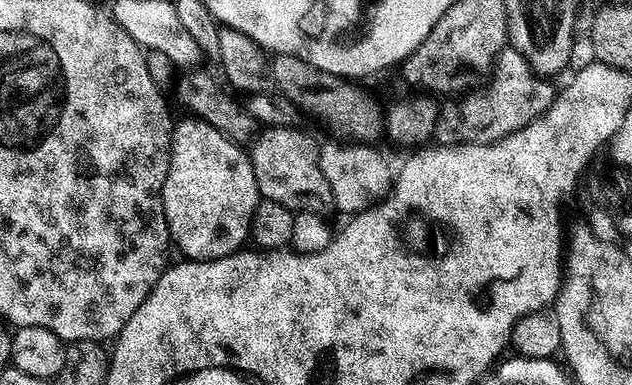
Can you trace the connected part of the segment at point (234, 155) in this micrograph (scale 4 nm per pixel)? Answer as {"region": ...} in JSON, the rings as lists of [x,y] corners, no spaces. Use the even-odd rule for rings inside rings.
{"region":[[[185,117],[173,124],[172,138],[170,141],[170,168],[168,169],[168,177],[164,181],[164,189],[162,190],[162,204],[164,205],[164,213],[168,221],[168,229],[170,230],[170,237],[175,248],[178,247],[183,251],[187,260],[193,261],[196,259],[219,259],[225,255],[233,255],[234,252],[243,250],[244,244],[250,239],[250,222],[254,216],[254,210],[258,207],[259,193],[258,186],[256,185],[256,177],[254,170],[250,164],[250,156],[245,150],[242,151],[237,142],[229,139],[222,132],[218,131],[212,125],[208,125],[202,119],[197,117]]]}

